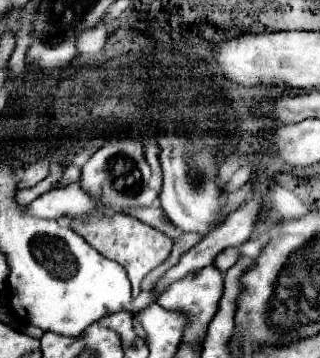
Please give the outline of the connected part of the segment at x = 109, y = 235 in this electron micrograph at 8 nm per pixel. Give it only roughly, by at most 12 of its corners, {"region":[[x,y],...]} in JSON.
{"region":[[134,216],[76,218],[102,256],[128,272],[132,294],[162,264],[172,240]]}

